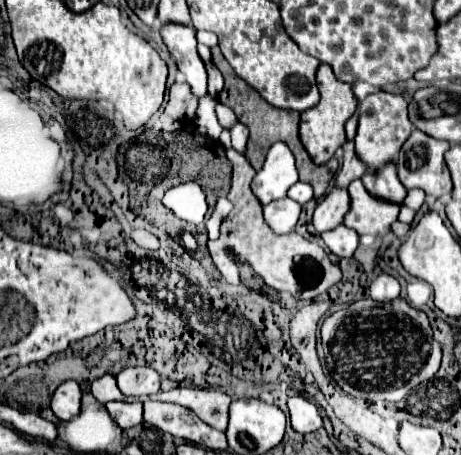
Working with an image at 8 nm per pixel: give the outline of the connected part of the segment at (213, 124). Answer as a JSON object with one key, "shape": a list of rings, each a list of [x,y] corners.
{"shape":[[[206,93],[206,95],[200,99],[200,105],[198,105],[196,125],[198,125],[198,127],[206,127],[208,135],[210,135],[212,139],[218,139],[220,133],[222,133],[222,127],[220,127],[218,119],[216,119],[214,107],[216,107],[216,99]]]}

